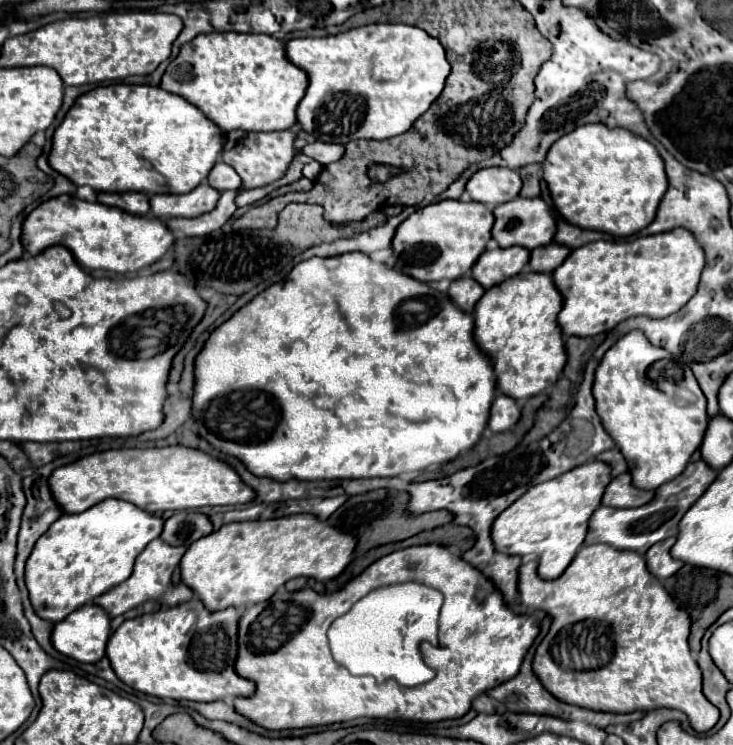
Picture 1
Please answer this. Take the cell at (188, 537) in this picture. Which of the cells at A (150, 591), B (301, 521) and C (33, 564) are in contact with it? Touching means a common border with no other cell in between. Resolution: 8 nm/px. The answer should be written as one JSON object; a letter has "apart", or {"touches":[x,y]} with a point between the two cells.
{"A":{"touches":[172,544]},"B":{"touches":[200,538]},"C":{"touches":[163,529]}}

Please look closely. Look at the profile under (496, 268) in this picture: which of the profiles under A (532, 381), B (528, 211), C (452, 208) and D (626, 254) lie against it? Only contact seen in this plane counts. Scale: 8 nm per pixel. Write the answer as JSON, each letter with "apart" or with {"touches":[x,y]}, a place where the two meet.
{"A":{"touches":[507,278]},"B":{"touches":[516,244]},"C":{"touches":[476,260]},"D":"apart"}

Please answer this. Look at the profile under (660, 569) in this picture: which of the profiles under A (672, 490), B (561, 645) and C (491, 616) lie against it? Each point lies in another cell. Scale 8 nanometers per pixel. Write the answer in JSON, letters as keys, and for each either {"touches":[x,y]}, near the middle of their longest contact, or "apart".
{"A":{"touches":[659,541]},"B":{"touches":[649,569]},"C":"apart"}

